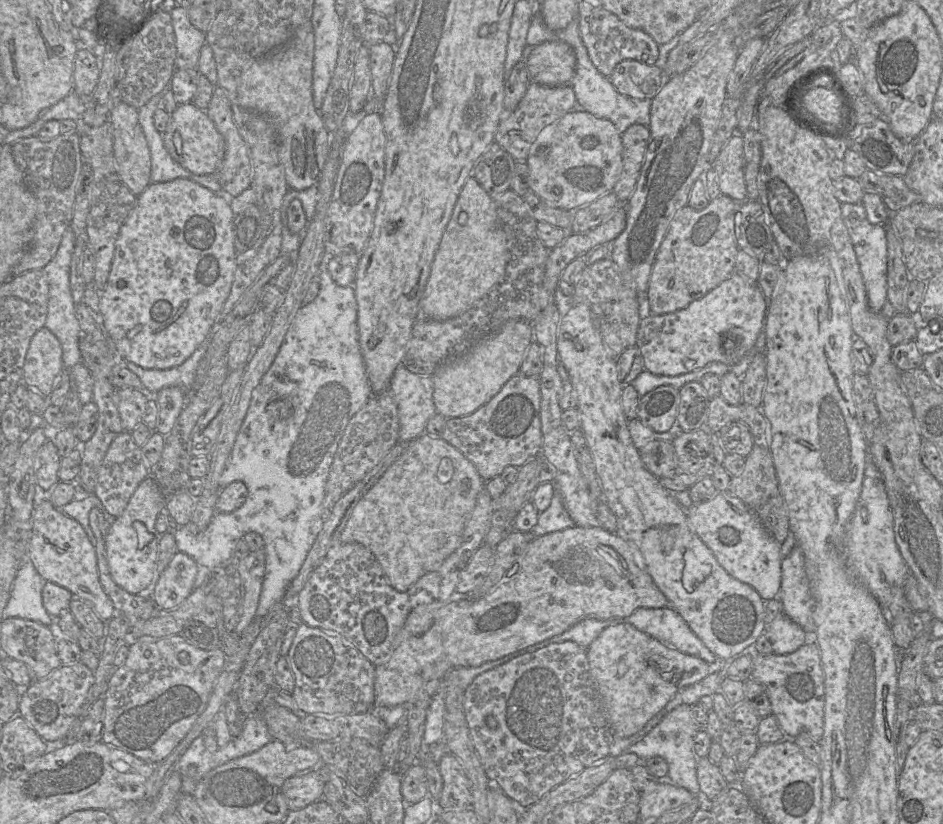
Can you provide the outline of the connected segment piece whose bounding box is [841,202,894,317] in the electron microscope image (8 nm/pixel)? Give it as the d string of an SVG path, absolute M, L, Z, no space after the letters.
M842 203L842 219L851 237L860 271L867 293L869 308L874 312L882 312L887 317L893 315L887 304L887 240L885 225L871 224L863 204Z

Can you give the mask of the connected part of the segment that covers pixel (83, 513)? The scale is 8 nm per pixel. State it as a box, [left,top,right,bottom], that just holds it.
[61,491,116,546]

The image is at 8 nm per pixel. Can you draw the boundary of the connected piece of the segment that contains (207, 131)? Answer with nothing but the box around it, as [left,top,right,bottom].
[162,102,225,175]

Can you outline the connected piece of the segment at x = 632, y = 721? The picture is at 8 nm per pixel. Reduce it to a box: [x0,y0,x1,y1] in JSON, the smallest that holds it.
[587,623,709,737]

